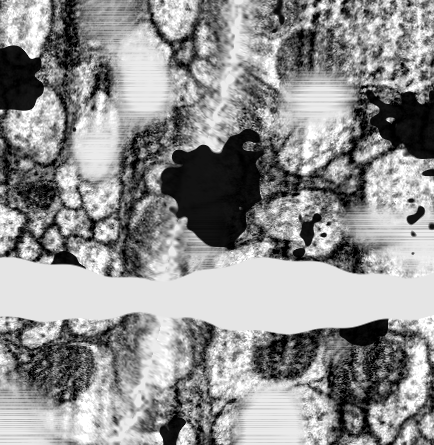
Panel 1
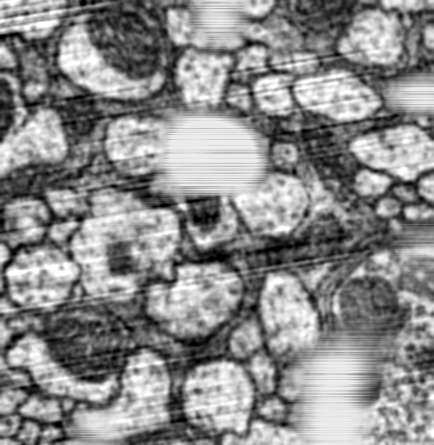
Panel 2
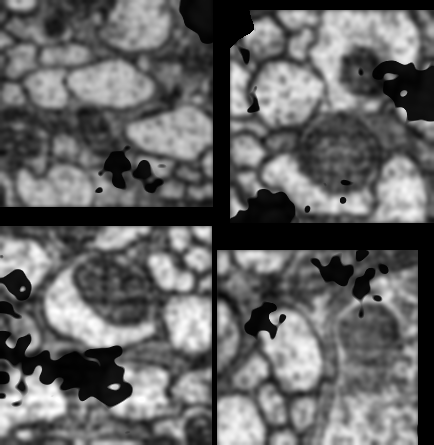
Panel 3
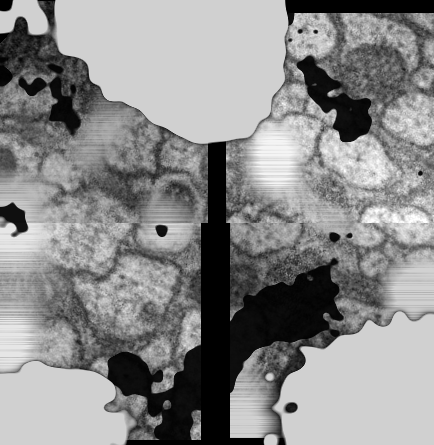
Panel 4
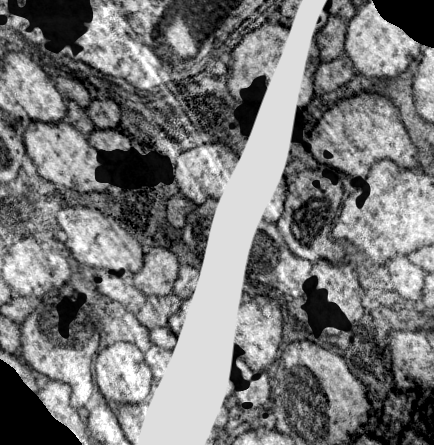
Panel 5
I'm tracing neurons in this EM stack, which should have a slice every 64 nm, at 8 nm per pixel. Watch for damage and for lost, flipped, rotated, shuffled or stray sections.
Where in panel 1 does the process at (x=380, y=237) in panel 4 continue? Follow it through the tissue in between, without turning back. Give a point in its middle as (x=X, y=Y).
(x=183, y=91)

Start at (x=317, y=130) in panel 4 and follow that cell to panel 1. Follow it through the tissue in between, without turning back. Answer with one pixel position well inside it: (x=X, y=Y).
(x=102, y=199)

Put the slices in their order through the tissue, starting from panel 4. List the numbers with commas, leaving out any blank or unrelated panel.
4, 5, 2, 3, 1

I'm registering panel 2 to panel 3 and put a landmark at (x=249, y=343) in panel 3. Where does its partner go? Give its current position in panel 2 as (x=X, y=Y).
(x=247, y=301)

